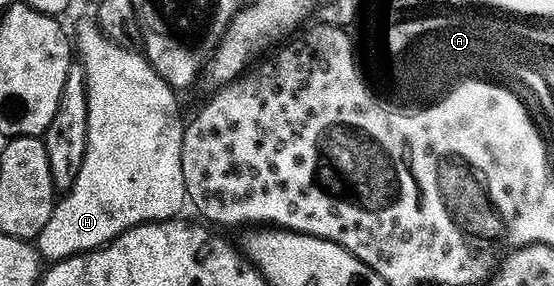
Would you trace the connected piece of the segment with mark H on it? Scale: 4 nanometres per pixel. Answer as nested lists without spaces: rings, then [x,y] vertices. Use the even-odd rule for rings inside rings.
[[[86,18],[80,22],[77,33],[75,35],[75,52],[79,57],[79,62],[85,68],[85,81],[91,84],[91,91],[89,92],[89,129],[87,136],[93,136],[93,142],[101,144],[101,140],[109,140],[109,142],[117,142],[117,144],[125,144],[129,146],[129,152],[137,152],[137,160],[141,164],[141,168],[83,168],[79,170],[79,178],[75,182],[75,186],[71,192],[64,193],[57,201],[57,209],[51,214],[51,222],[47,222],[47,226],[43,226],[43,234],[39,234],[35,241],[35,247],[41,254],[42,261],[56,262],[59,260],[70,260],[72,256],[79,256],[82,252],[93,252],[97,248],[104,248],[113,240],[118,240],[124,232],[130,232],[132,228],[138,228],[140,224],[156,224],[162,220],[175,220],[182,215],[181,212],[187,208],[187,201],[189,195],[187,194],[187,186],[183,178],[183,142],[185,141],[185,130],[187,127],[186,121],[181,121],[181,108],[177,105],[178,93],[170,84],[165,81],[161,75],[155,71],[145,59],[140,51],[132,48],[121,48],[115,42],[111,42],[97,27],[92,19]],[[149,110],[155,110],[155,120],[151,120],[147,114]]]

